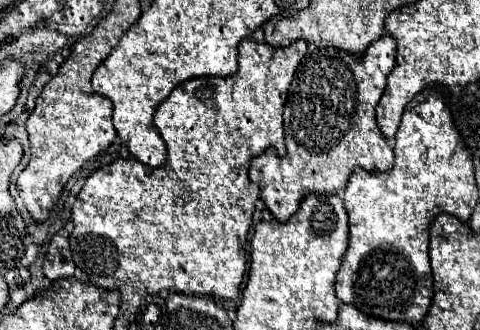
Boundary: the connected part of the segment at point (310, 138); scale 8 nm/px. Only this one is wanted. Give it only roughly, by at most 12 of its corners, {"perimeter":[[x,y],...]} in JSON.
{"perimeter":[[396,43],[360,59],[314,49],[284,105],[288,155],[250,179],[276,221],[336,195],[356,167],[390,171],[374,109]]}

